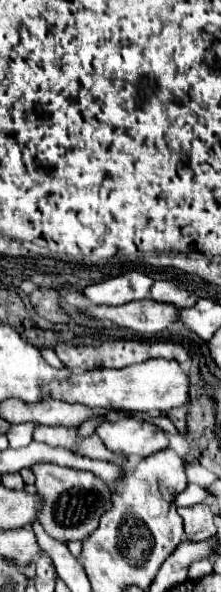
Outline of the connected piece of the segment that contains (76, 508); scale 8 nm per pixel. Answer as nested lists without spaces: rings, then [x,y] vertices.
[[[39,463],[31,465],[35,477],[37,477],[37,491],[45,499],[45,507],[41,511],[39,523],[57,541],[75,541],[75,539],[87,539],[97,527],[99,517],[111,509],[111,487],[95,477],[89,471],[75,471],[71,467],[59,467],[55,463]]]

